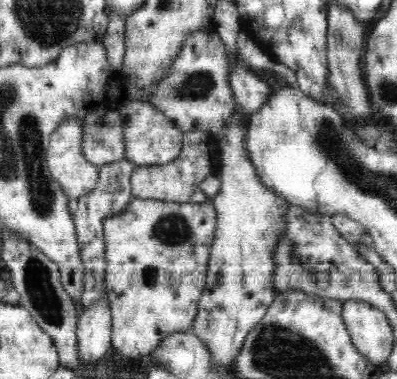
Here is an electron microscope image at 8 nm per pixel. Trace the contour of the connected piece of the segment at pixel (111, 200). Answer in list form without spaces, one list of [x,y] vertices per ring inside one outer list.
[[[119,160],[98,167],[99,176],[97,186],[81,198],[75,199],[70,205],[70,211],[75,221],[75,231],[80,250],[80,257],[84,266],[84,291],[81,309],[88,309],[99,299],[107,297],[104,223],[107,218],[115,217],[123,212],[133,199],[130,176],[138,166],[130,161]]]

